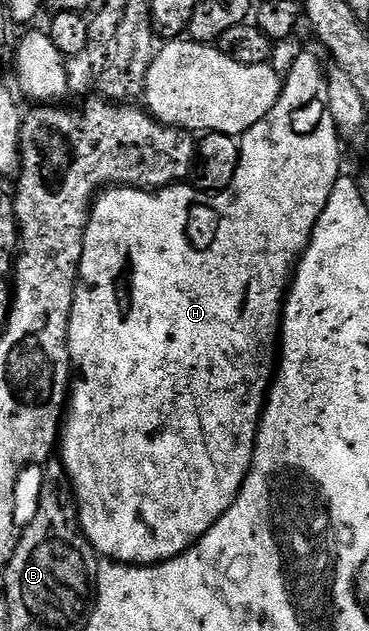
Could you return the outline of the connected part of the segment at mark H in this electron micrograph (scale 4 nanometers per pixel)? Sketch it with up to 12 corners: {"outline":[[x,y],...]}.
{"outline":[[299,55],[237,177],[87,220],[61,462],[96,556],[176,559],[251,468],[339,180]]}

